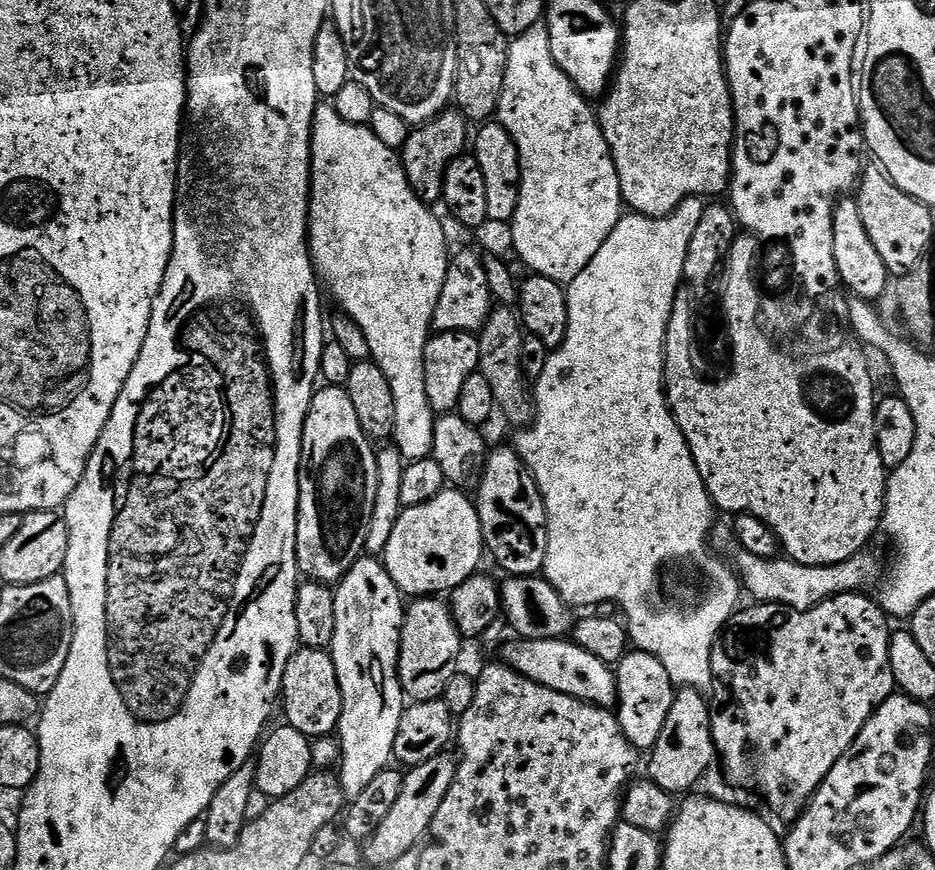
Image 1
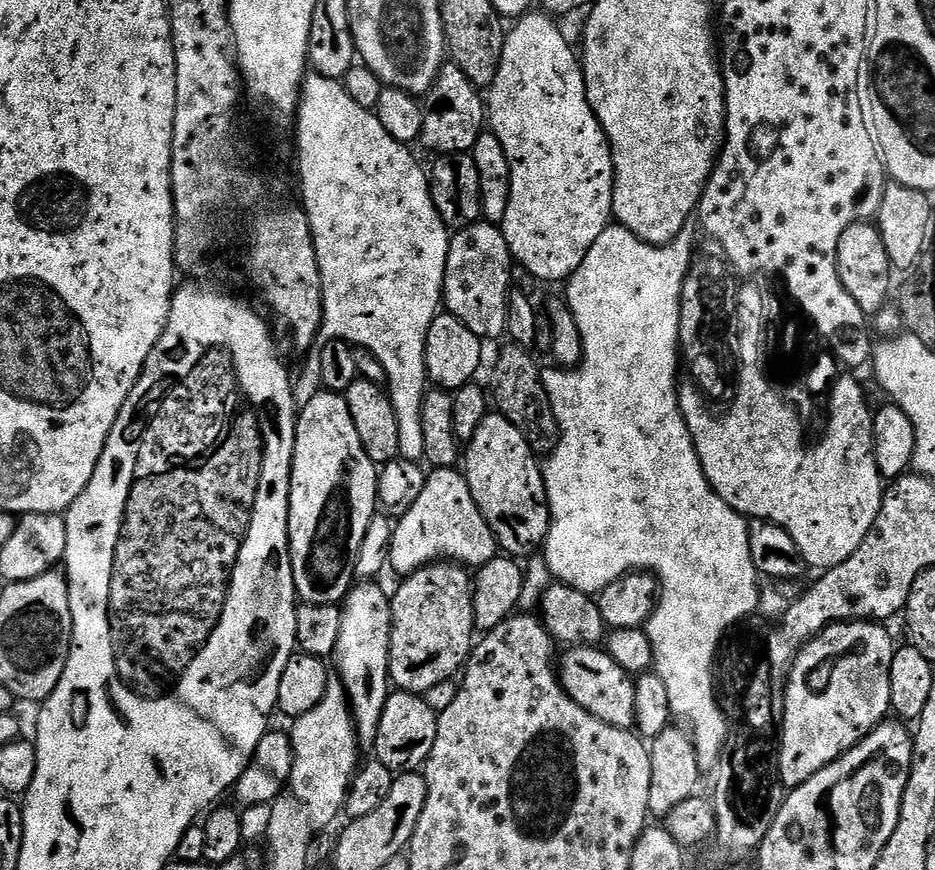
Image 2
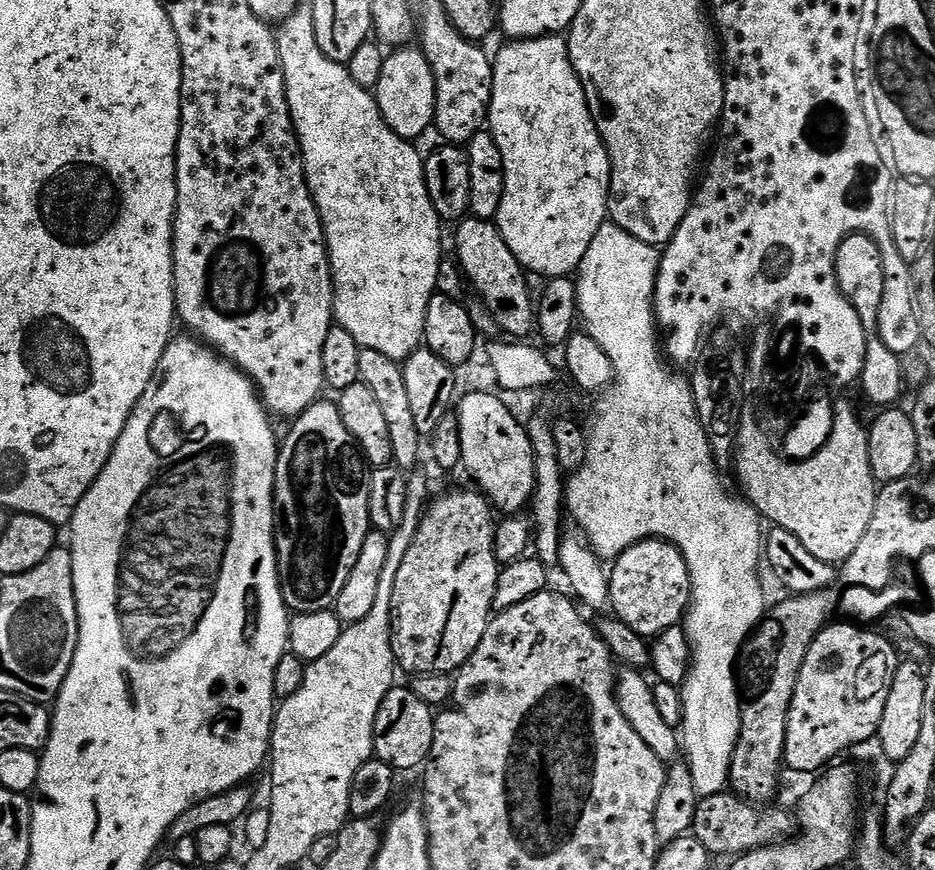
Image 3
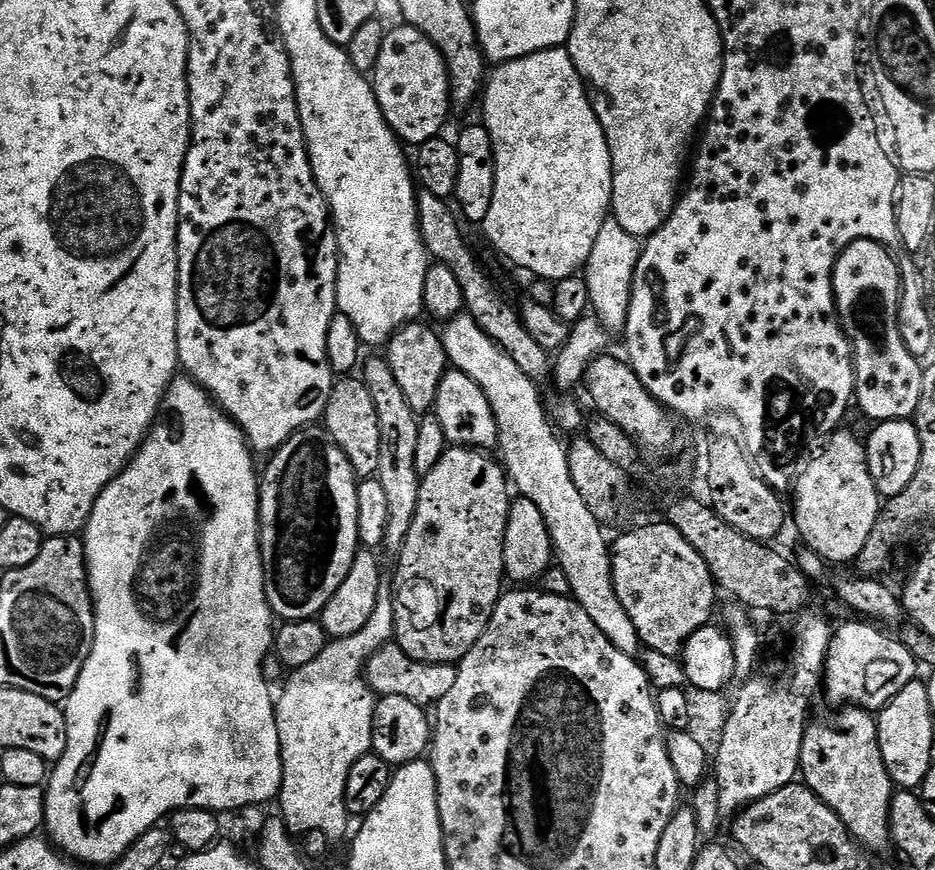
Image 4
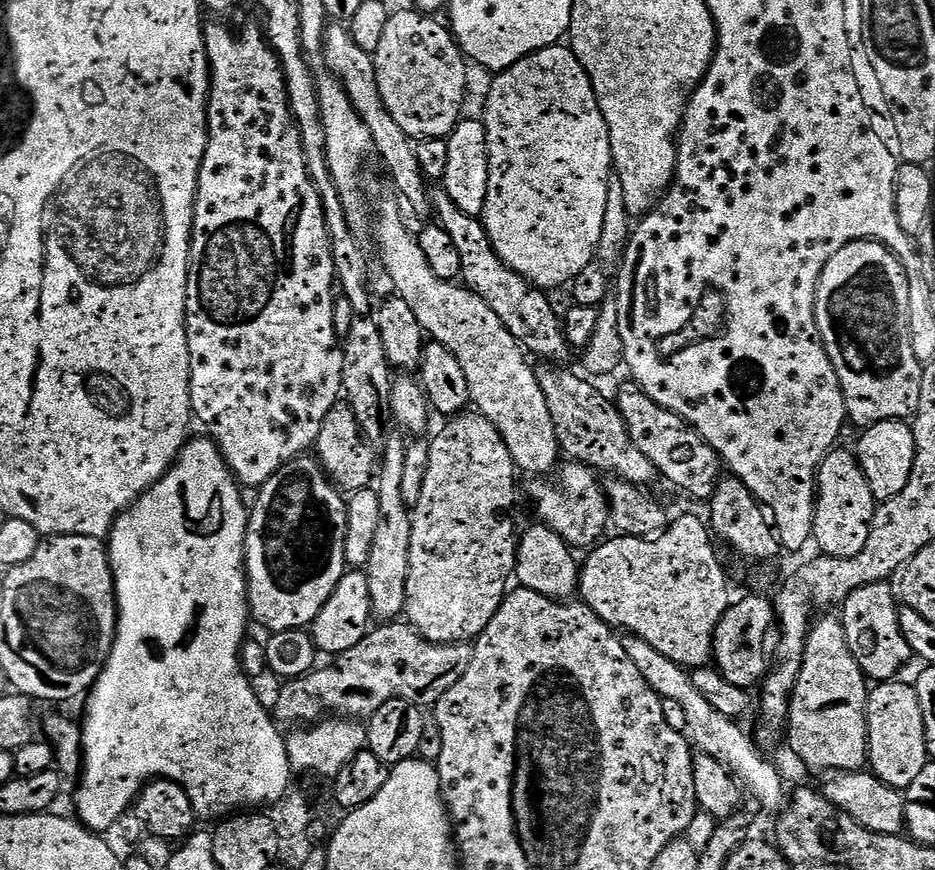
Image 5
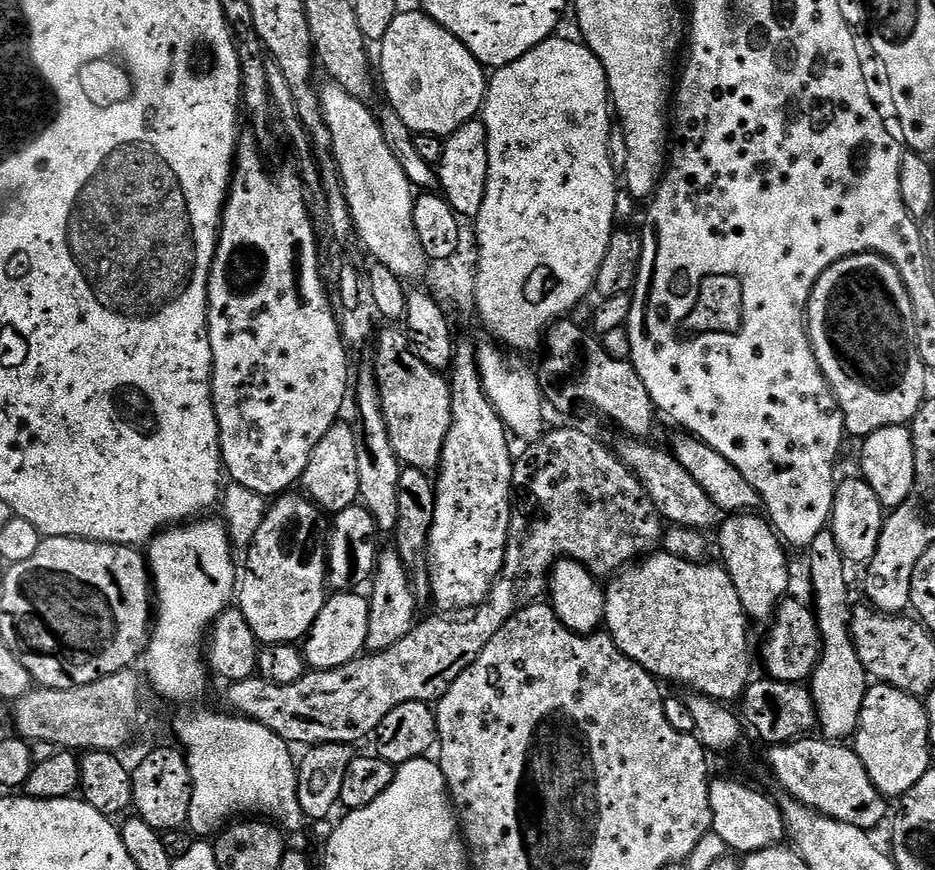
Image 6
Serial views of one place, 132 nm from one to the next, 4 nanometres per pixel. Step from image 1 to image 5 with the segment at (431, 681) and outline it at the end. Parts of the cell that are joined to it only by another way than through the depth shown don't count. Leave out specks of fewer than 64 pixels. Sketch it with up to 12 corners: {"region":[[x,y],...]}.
{"region":[[475,410],[431,437],[407,623],[475,641],[516,571],[518,469]]}

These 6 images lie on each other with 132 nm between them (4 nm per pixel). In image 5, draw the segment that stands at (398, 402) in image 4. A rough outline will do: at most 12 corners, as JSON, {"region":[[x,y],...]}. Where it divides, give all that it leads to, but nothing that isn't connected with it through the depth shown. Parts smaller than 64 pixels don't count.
{"region":[[409,441],[378,462],[382,518],[366,565],[372,615],[405,615],[412,508],[402,496]]}

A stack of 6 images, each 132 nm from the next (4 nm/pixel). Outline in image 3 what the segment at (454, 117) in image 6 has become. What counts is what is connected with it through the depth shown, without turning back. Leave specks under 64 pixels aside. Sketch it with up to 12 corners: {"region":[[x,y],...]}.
{"region":[[419,47],[385,55],[374,89],[390,130],[435,125],[434,70]]}

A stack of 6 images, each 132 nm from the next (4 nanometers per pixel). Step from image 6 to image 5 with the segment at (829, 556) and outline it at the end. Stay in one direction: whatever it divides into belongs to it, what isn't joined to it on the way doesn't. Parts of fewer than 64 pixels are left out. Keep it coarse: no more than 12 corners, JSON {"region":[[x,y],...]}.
{"region":[[843,621],[809,629],[789,707],[812,770],[869,761],[870,684]]}

